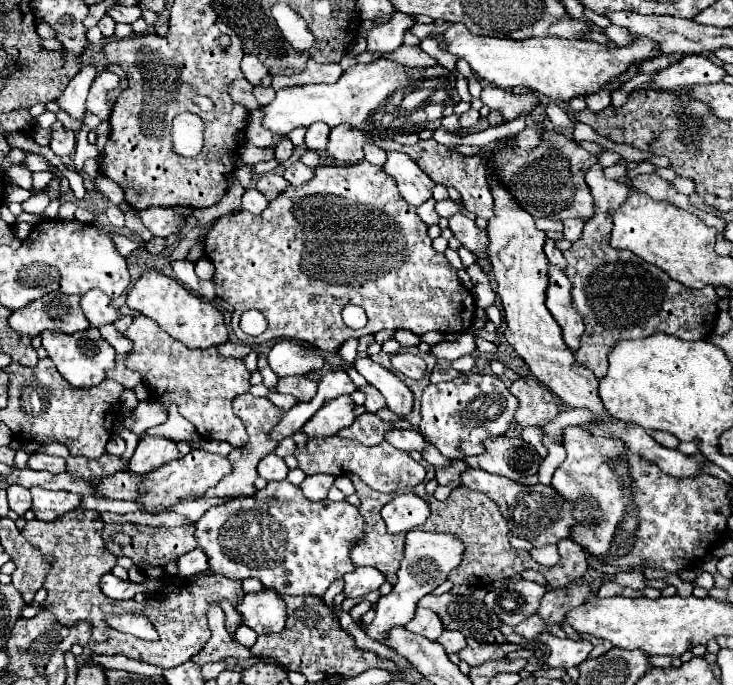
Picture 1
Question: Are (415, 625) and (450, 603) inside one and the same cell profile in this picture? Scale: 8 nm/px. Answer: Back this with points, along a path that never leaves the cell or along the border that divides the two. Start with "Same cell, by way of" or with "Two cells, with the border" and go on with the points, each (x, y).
Two cells, with the border (418, 606), (430, 609), (432, 612), (434, 612), (435, 615), (438, 615), (438, 618), (442, 621), (443, 627), (445, 629)

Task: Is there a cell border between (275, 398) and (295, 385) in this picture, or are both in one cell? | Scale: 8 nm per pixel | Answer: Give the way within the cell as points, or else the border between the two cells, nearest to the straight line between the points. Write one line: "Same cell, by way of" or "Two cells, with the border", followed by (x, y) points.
Two cells, with the border (274, 388), (280, 394), (291, 394), (292, 396), (294, 396), (295, 401), (297, 401), (297, 403)

